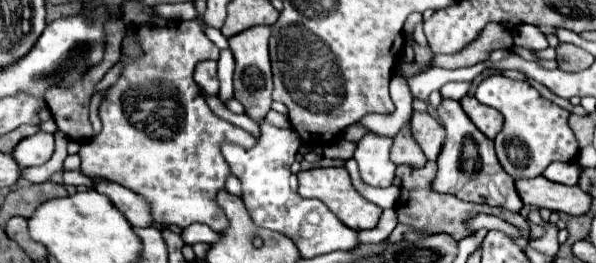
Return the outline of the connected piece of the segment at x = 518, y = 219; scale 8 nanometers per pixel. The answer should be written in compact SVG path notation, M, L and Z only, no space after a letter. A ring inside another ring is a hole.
M426 163L426 167L422 169L412 169L412 167L406 167L406 165L400 165L396 167L396 177L400 177L402 185L400 185L400 201L396 201L396 213L398 213L398 223L402 225L408 225L416 231L426 231L428 235L436 235L436 233L448 233L450 237L454 237L456 241L462 241L470 235L474 235L468 227L466 227L466 221L472 219L474 215L480 215L480 213L486 213L486 215L496 215L504 221L508 221L510 225L518 227L522 231L524 237L530 235L530 221L524 219L520 213L514 215L512 211L506 211L502 207L488 207L488 205L478 205L478 203L466 203L466 201L460 201L458 197L454 195L442 195L442 193L436 193L432 189L432 181L436 177L436 163Z

